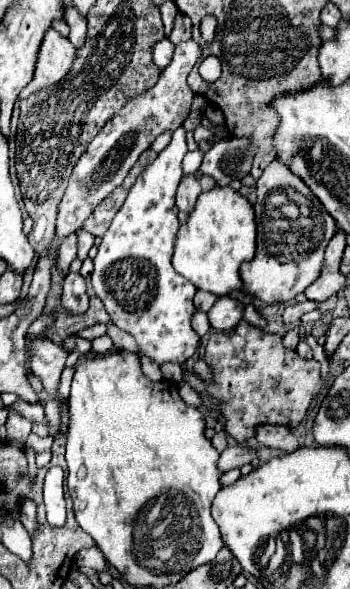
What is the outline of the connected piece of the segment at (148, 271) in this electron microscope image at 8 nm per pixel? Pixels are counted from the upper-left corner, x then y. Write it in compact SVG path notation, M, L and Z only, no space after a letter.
M180 126L174 130L172 142L150 166L146 166L130 188L124 206L102 236L92 272L94 292L104 302L112 322L136 340L140 356L146 356L156 364L184 364L200 346L200 336L192 328L192 316L196 312L192 298L196 286L182 278L170 264L176 230L180 228L174 196L180 178L184 176L184 154L186 130Z

